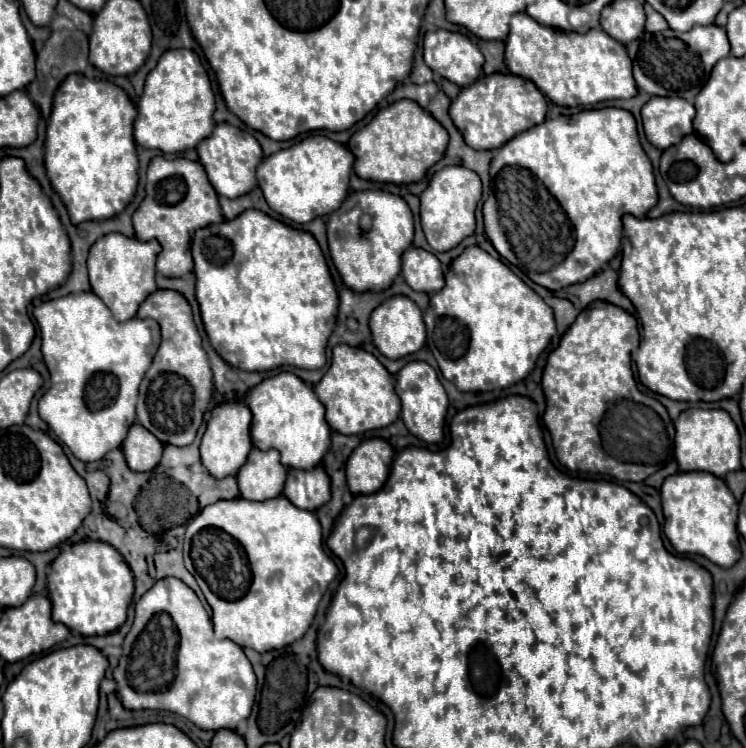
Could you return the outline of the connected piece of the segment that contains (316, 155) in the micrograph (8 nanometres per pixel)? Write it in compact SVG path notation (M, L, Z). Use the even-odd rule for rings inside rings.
M312 135L288 149L266 157L256 171L256 179L266 203L278 215L304 225L316 217L330 215L340 207L340 203L348 195L352 163L354 155L348 151L348 147L324 135Z

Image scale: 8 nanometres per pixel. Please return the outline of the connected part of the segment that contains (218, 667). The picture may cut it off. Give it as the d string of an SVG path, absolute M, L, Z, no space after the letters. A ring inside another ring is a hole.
M176 577L160 579L148 589L136 603L136 617L130 633L124 639L124 653L120 665L114 669L114 679L118 683L118 697L124 709L158 709L172 711L196 727L206 731L230 729L236 731L238 723L248 719L254 699L256 699L256 675L244 655L242 647L230 639L216 639L212 633L212 621L196 597L196 593Z

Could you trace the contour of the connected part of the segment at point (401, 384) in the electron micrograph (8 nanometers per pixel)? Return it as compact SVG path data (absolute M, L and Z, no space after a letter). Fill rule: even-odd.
M412 361L404 365L396 375L396 389L398 389L396 395L402 401L400 417L406 429L426 443L440 443L444 439L444 419L448 411L448 397L442 383L438 381L436 371L424 361Z

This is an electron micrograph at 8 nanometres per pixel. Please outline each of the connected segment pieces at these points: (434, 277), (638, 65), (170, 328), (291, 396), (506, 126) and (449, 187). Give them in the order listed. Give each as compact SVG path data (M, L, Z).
M410 247L402 255L402 277L414 291L436 293L444 287L442 265L434 253Z
M696 25L688 33L666 29L660 33L644 33L644 39L636 39L626 45L630 59L634 61L634 79L640 91L648 95L680 97L694 101L700 89L706 85L716 61L730 55L730 43L726 31L716 25Z
M158 289L140 305L138 317L150 317L158 321L162 329L162 343L140 385L136 407L138 423L146 427L154 437L158 437L164 445L186 447L194 441L198 427L202 425L204 411L208 409L214 393L212 369L208 355L202 349L202 339L192 321L192 309L180 293Z
M278 373L248 391L248 409L252 411L252 445L260 451L278 449L282 465L288 469L314 469L330 449L330 427L324 419L324 405L316 399L310 385L294 373Z
M494 73L480 77L476 83L464 87L450 105L450 117L472 149L502 147L518 133L540 125L546 117L546 111L548 101L538 91L538 87L532 81L520 79L512 73Z
M454 165L444 167L442 171L434 173L430 185L420 195L420 221L426 235L426 241L434 251L450 251L462 239L474 233L476 229L476 205L482 195L480 177L466 167Z

